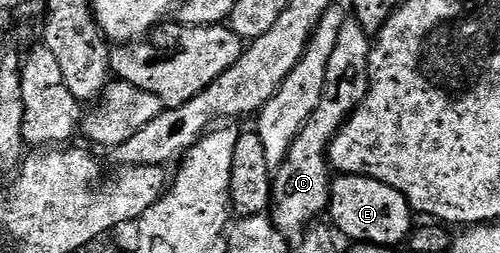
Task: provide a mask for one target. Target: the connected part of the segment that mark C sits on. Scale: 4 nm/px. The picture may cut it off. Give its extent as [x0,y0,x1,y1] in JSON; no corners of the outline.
[268,22,371,236]

